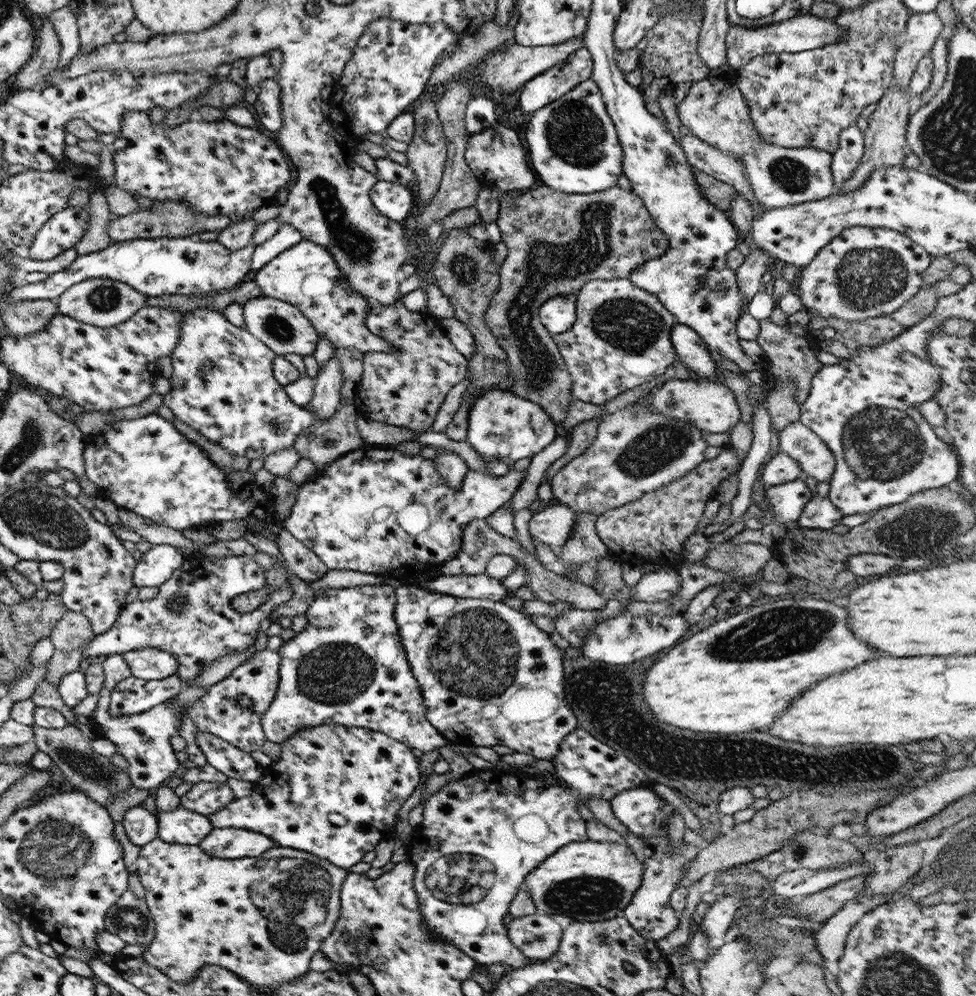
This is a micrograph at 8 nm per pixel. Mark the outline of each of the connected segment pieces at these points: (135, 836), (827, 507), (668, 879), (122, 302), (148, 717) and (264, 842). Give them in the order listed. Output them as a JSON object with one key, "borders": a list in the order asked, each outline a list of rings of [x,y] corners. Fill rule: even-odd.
{"borders":[[[[140,805],[126,810],[121,823],[128,841],[138,847],[151,842],[156,837],[156,816]]],[[[813,494],[803,507],[799,525],[809,529],[831,529],[839,524],[841,517],[840,510],[826,496]]],[[[666,824],[650,838],[641,838],[643,841],[643,880],[638,886],[638,889],[627,906],[622,910],[625,915],[625,920],[631,925],[633,930],[636,930],[640,935],[646,939],[654,941],[660,938],[665,938],[669,932],[673,932],[677,928],[679,919],[677,912],[675,912],[669,905],[668,900],[671,891],[678,886],[678,881],[685,876],[688,862],[693,860],[698,848],[689,843],[683,843],[681,851],[677,853],[671,852],[671,856],[665,851],[667,846]]],[[[88,278],[67,287],[55,300],[59,314],[74,318],[82,323],[107,328],[125,322],[134,312],[146,305],[146,298],[124,282],[108,278]]],[[[119,654],[103,658],[101,668],[104,673],[104,683],[97,694],[95,710],[89,716],[89,726],[95,733],[93,738],[99,739],[101,735],[101,738],[114,744],[116,753],[121,754],[127,761],[126,773],[131,785],[137,789],[154,791],[181,769],[181,763],[175,759],[175,752],[171,748],[169,738],[177,734],[181,713],[186,710],[188,704],[179,703],[178,706],[172,706],[171,701],[165,701],[139,714],[113,718],[107,714],[112,688],[130,671]]],[[[212,828],[197,846],[209,857],[226,860],[257,857],[264,850],[279,847],[263,834],[241,828]]]]}

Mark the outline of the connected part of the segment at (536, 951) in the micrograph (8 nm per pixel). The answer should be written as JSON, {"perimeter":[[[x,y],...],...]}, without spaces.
{"perimeter":[[[541,912],[508,918],[505,927],[508,939],[530,960],[528,964],[542,963],[555,954],[562,935],[561,926]]]}

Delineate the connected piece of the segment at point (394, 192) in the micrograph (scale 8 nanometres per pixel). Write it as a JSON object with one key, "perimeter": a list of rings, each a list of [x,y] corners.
{"perimeter":[[[375,182],[368,195],[381,216],[398,223],[409,214],[411,205],[416,201],[407,186],[393,182]]]}

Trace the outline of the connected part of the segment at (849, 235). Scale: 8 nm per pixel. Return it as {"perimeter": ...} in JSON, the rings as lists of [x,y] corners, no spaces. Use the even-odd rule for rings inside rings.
{"perimeter":[[[852,226],[839,231],[799,275],[798,297],[809,318],[863,320],[885,317],[909,300],[921,286],[921,272],[933,256],[896,230],[883,227]]]}

